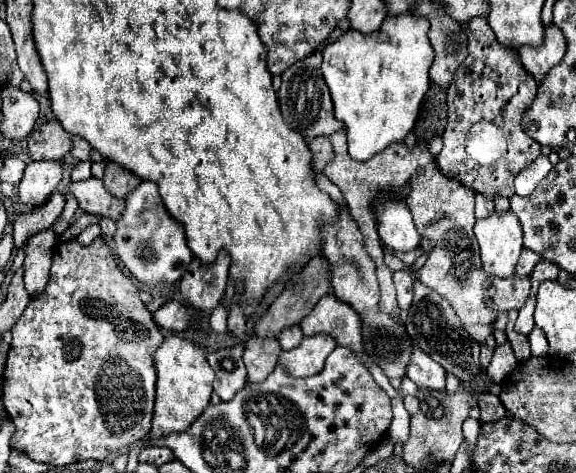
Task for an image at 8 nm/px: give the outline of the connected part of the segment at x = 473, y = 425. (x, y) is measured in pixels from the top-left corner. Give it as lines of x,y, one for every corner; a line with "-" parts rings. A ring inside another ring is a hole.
467,418
467,420
463,422
463,436
465,436
465,440
469,442
469,452
473,452
475,444
477,444
477,434
479,434
479,428
481,428
481,422
479,422
479,420

